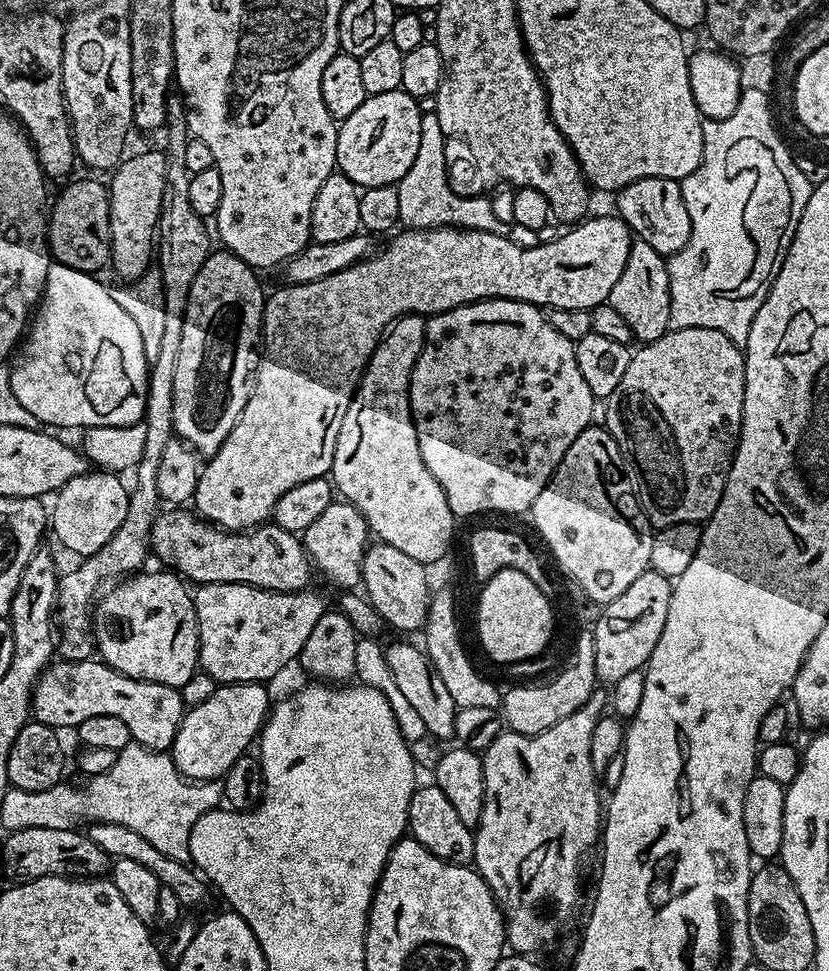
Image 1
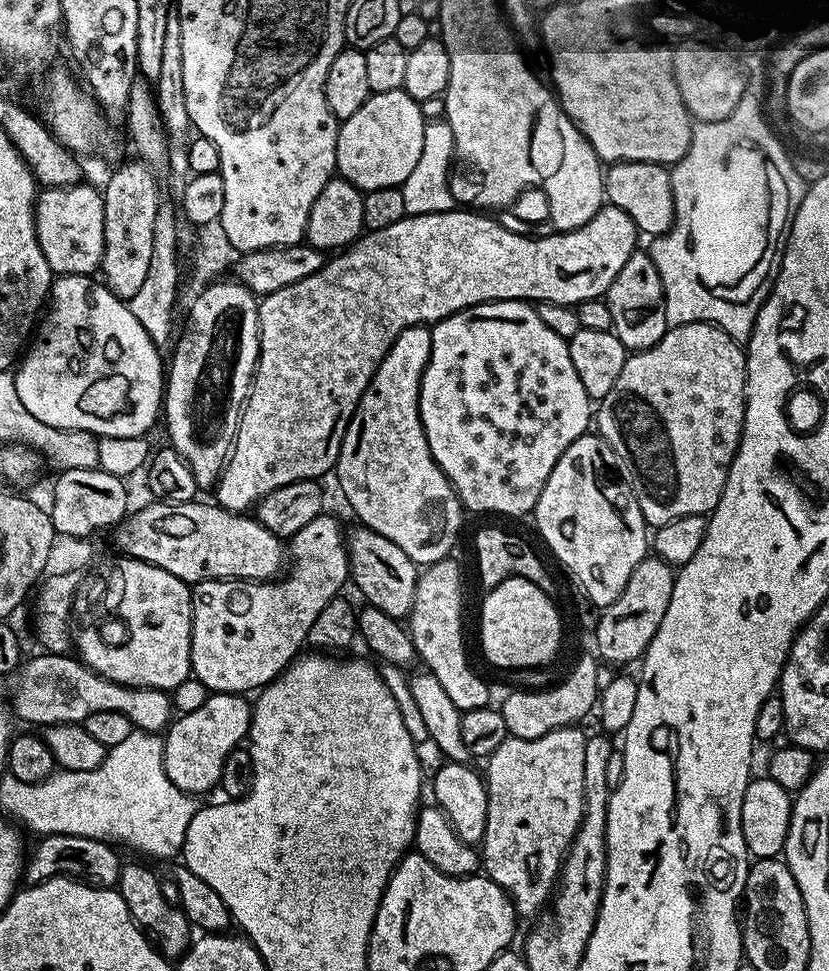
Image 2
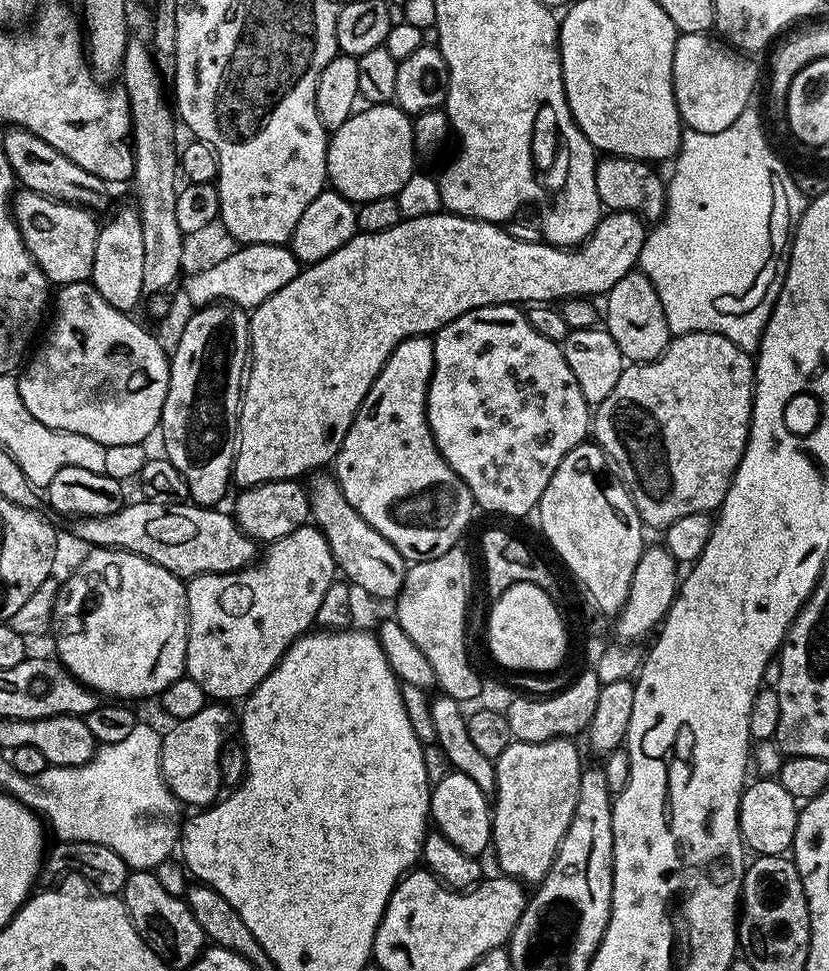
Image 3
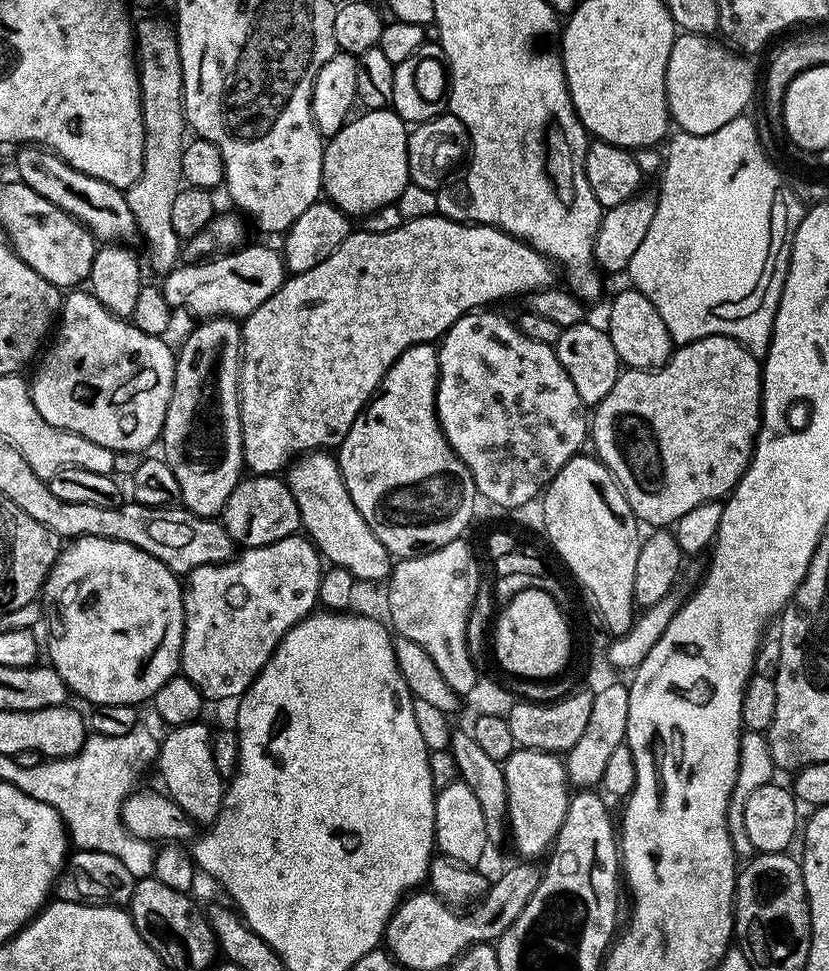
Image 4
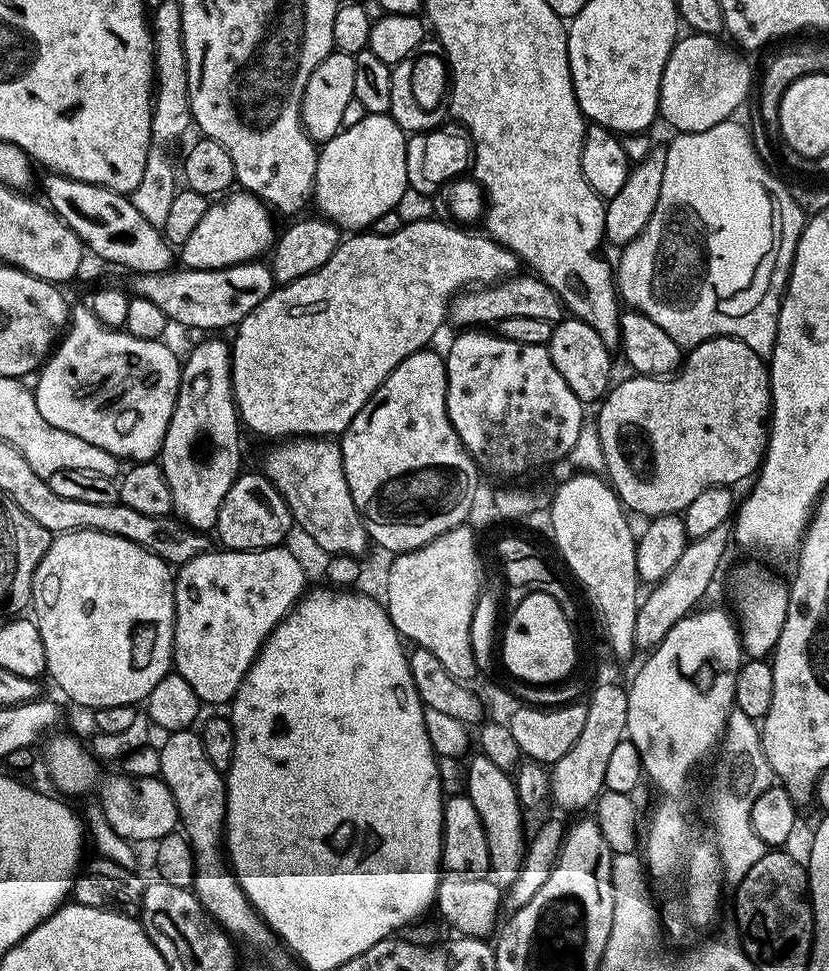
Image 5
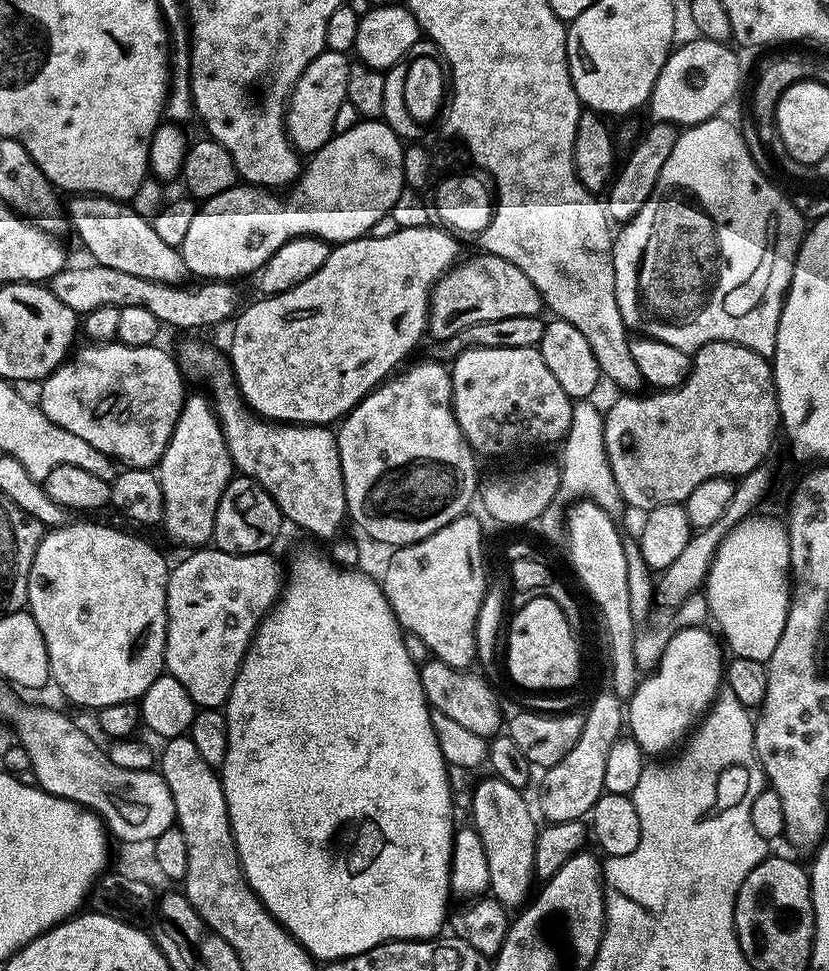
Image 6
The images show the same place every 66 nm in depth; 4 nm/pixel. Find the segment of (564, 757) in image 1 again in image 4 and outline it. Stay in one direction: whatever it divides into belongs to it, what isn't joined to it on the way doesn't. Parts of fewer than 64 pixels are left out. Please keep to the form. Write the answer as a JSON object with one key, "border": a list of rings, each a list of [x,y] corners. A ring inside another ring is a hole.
{"border":[[[517,747],[516,751],[510,754],[510,758],[503,761],[502,767],[506,778],[507,835],[510,840],[512,836],[512,844],[516,847],[516,852],[520,855],[520,858],[536,858],[532,856],[540,855],[543,857],[556,843],[556,835],[566,818],[566,810],[570,799],[570,785],[565,761],[555,752]]]}

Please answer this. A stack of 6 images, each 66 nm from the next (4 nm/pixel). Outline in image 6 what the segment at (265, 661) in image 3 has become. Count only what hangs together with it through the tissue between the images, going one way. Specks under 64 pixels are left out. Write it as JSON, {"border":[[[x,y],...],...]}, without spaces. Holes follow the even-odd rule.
{"border":[[[204,546],[192,550],[180,565],[168,573],[166,586],[166,646],[164,647],[164,666],[167,675],[178,678],[186,688],[186,694],[196,703],[197,709],[220,708],[227,704],[234,678],[240,663],[248,652],[252,635],[260,621],[272,611],[280,598],[286,572],[271,551],[233,554],[223,552],[214,546]]]}

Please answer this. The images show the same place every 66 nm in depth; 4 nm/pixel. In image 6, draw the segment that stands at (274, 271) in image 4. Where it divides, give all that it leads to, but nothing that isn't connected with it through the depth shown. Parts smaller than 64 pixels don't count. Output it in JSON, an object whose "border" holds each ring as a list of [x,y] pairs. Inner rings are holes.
{"border":[[[88,262],[85,268],[65,266],[61,272],[54,274],[47,281],[46,287],[78,314],[87,314],[99,307],[110,306],[122,309],[140,306],[150,310],[161,325],[169,324],[172,328],[208,328],[211,324],[220,324],[223,320],[231,321],[237,315],[240,304],[240,292],[235,283],[227,280],[210,280],[196,282],[193,288],[184,288],[180,284],[163,284],[150,282],[146,278],[134,278],[122,270]]]}

